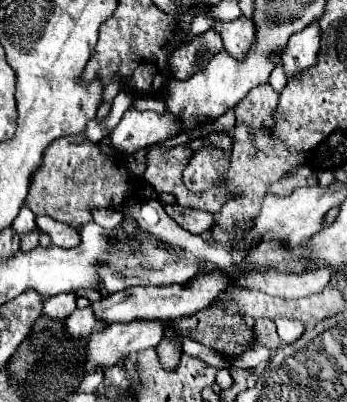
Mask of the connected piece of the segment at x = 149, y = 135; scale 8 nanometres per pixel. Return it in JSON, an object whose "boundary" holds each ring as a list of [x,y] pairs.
{"boundary":[[[128,109],[114,129],[114,147],[122,153],[134,153],[154,143],[166,141],[178,135],[178,125],[170,113],[134,111]]]}

